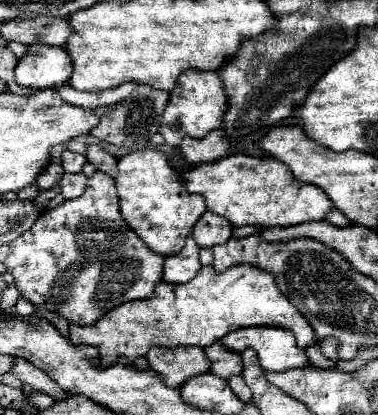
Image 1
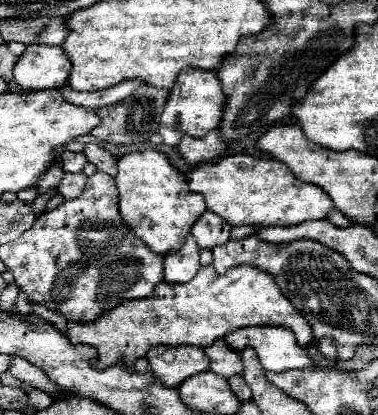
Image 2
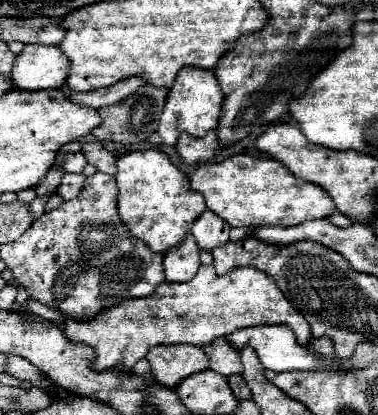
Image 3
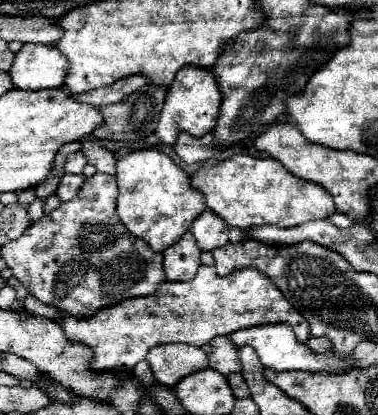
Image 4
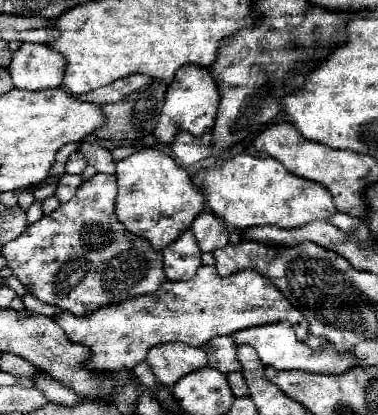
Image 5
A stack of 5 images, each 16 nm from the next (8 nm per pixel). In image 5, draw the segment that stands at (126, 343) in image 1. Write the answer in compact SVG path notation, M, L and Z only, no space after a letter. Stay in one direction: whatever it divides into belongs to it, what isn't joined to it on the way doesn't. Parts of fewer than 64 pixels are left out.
M200 266L196 276L190 282L174 282L174 288L164 286L162 292L156 292L152 296L136 296L122 300L118 304L100 306L92 316L72 316L70 312L60 310L54 320L60 324L60 328L66 332L66 336L72 342L84 344L90 348L92 356L88 360L88 368L100 368L100 370L132 370L136 364L146 360L146 354L152 346L166 344L166 342L182 342L188 346L204 346L214 336L230 336L238 330L272 324L280 320L290 320L290 324L296 328L298 340L304 340L308 336L308 322L304 320L304 314L292 306L280 290L276 290L264 276L258 272L236 272L234 276L220 278L214 266Z

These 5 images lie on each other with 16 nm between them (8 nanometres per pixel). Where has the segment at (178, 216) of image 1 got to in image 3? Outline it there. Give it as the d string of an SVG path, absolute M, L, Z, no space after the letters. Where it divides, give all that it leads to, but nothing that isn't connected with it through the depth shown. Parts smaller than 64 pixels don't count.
M136 150L118 160L118 216L154 252L178 246L192 222L206 210L204 196L192 192L188 176L160 150Z

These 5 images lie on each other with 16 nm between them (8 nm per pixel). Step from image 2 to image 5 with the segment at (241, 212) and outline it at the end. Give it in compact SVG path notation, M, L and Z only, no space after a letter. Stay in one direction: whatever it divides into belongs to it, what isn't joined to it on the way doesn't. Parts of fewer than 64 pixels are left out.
M238 154L222 164L200 170L192 180L204 192L208 208L232 228L266 224L278 228L300 228L314 220L330 220L336 214L332 194L324 190L322 184L292 176L284 164L272 158Z

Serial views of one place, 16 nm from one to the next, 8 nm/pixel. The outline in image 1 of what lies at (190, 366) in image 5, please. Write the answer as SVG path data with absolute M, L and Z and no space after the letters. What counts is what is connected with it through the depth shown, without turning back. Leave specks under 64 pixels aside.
M197 346L178 348L150 348L146 354L150 368L172 388L182 386L188 378L208 372L210 360L204 350Z

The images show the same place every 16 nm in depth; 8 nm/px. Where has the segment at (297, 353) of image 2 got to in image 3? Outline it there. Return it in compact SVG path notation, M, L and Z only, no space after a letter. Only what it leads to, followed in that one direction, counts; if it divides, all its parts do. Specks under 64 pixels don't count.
M260 326L260 328L242 328L232 332L230 342L236 348L244 348L244 346L252 346L262 362L262 366L266 370L274 370L274 372L286 372L286 370L342 370L344 360L340 360L338 356L324 356L324 354L312 354L308 346L300 344L294 338L294 332L288 326Z

